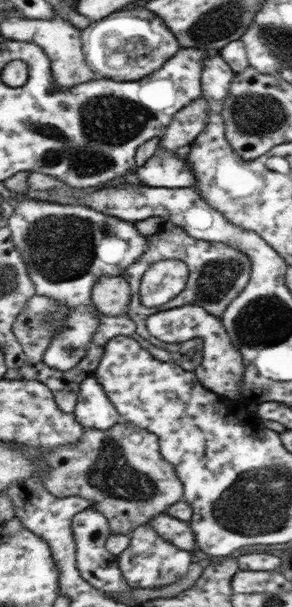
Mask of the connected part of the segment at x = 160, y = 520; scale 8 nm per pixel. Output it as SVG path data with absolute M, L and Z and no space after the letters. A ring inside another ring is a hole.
M163 513L154 515L148 524L157 535L180 550L191 553L193 549L197 549L188 522L183 522Z

